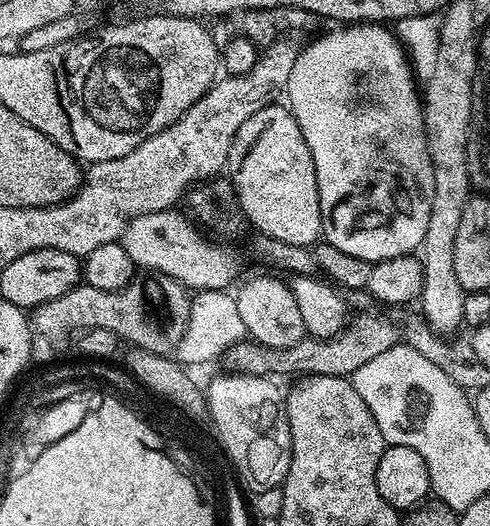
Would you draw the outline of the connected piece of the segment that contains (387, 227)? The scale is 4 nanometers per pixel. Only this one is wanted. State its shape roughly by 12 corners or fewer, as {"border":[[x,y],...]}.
{"border":[[377,21],[297,51],[284,98],[324,242],[375,264],[431,217],[423,99]]}

